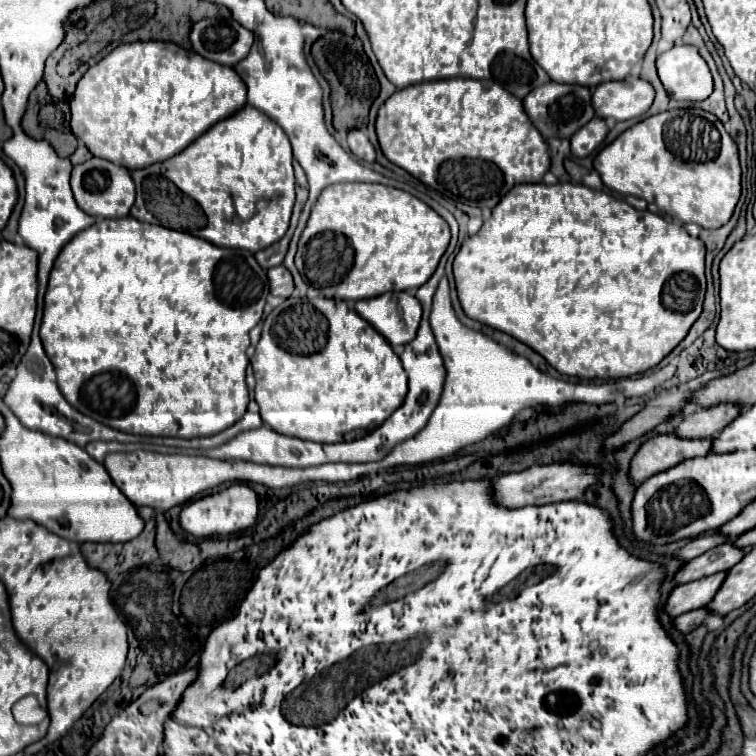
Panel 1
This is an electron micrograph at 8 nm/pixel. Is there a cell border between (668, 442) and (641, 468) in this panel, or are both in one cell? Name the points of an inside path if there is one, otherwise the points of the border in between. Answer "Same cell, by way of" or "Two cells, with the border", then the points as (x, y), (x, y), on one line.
Same cell, by way of (660, 458)

